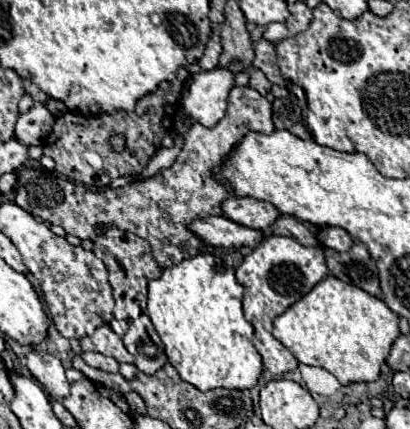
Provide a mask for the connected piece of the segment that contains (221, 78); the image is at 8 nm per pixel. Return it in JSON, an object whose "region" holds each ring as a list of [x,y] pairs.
{"region":[[[212,69],[192,75],[186,83],[180,107],[192,121],[214,127],[226,113],[226,99],[234,75],[228,69]]]}

